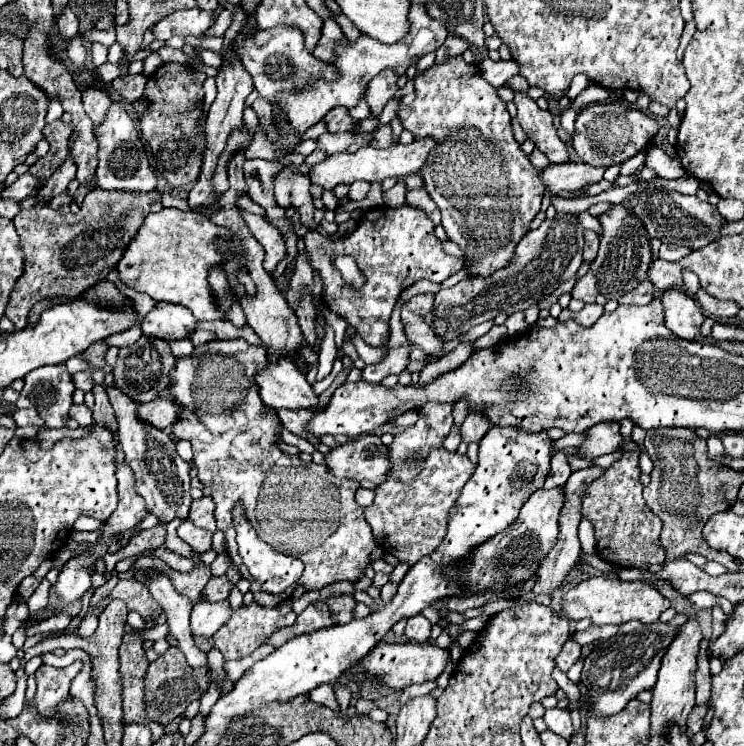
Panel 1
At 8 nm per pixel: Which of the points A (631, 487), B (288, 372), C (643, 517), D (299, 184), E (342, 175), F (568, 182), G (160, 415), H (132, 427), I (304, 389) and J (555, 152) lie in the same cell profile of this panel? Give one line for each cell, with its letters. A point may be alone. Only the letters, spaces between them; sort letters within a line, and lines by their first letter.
A C
B I
D
E
F
G
H
J

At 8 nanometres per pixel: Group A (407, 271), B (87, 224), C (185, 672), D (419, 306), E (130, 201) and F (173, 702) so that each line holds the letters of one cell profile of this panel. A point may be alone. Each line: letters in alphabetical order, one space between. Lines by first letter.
A
B E
C F
D

